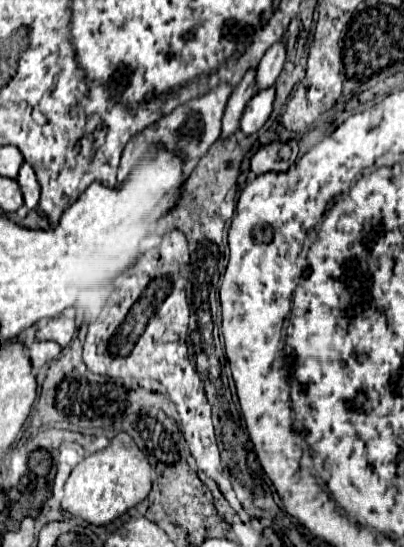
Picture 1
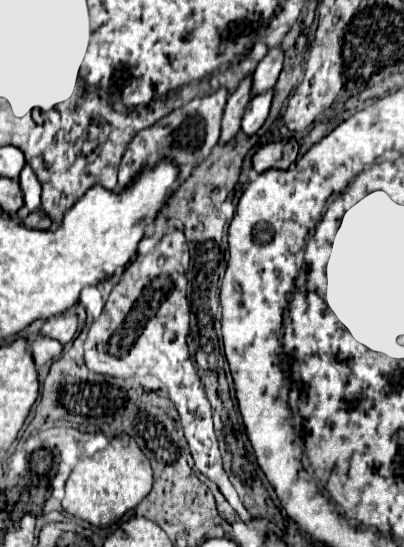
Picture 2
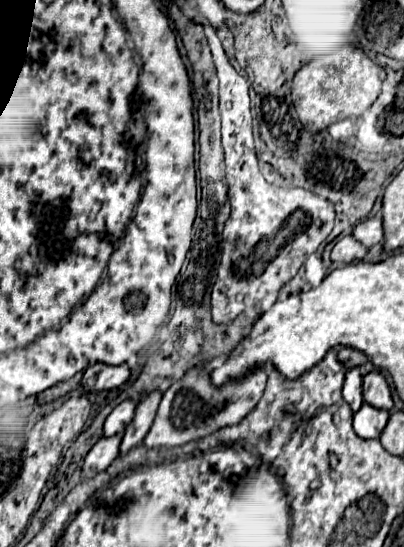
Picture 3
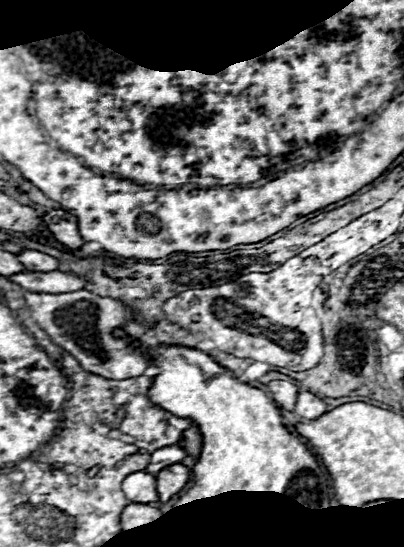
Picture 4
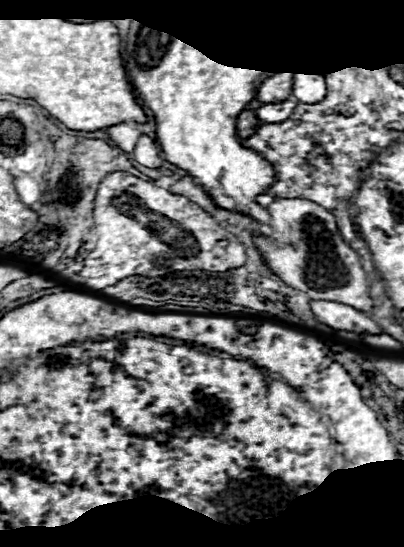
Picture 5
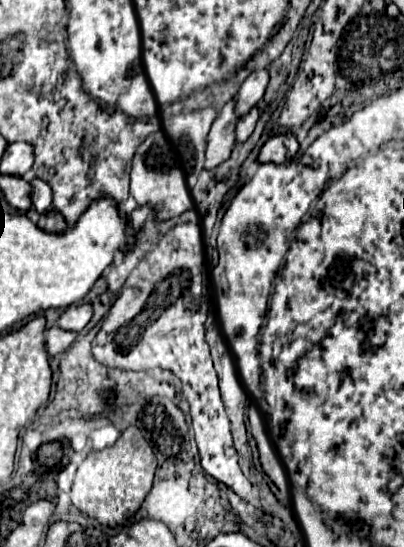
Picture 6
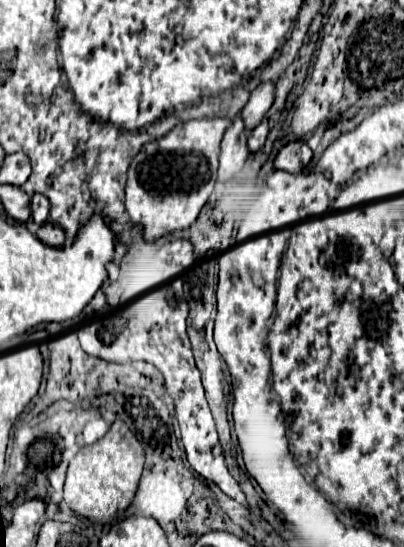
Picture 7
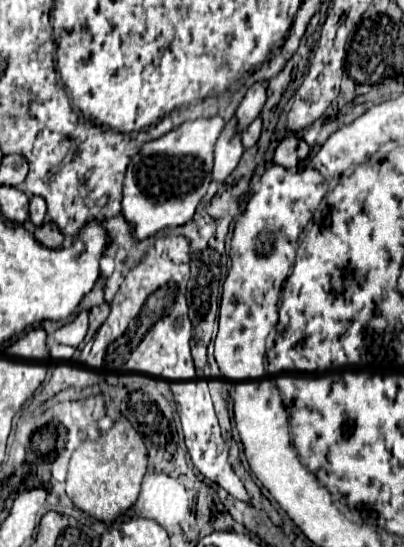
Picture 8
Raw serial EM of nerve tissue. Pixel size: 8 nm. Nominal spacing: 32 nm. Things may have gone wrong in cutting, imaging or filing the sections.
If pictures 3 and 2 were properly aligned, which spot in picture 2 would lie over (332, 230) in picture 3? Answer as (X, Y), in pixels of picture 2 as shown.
(83, 342)

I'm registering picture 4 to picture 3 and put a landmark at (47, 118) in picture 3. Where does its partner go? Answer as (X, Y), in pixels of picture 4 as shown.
(275, 66)

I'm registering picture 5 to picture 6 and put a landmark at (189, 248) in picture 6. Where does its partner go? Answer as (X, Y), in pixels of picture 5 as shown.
(219, 257)

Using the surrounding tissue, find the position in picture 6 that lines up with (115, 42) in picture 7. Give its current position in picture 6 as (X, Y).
(126, 35)

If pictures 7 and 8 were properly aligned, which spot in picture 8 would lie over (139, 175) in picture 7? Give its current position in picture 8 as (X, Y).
(136, 173)

